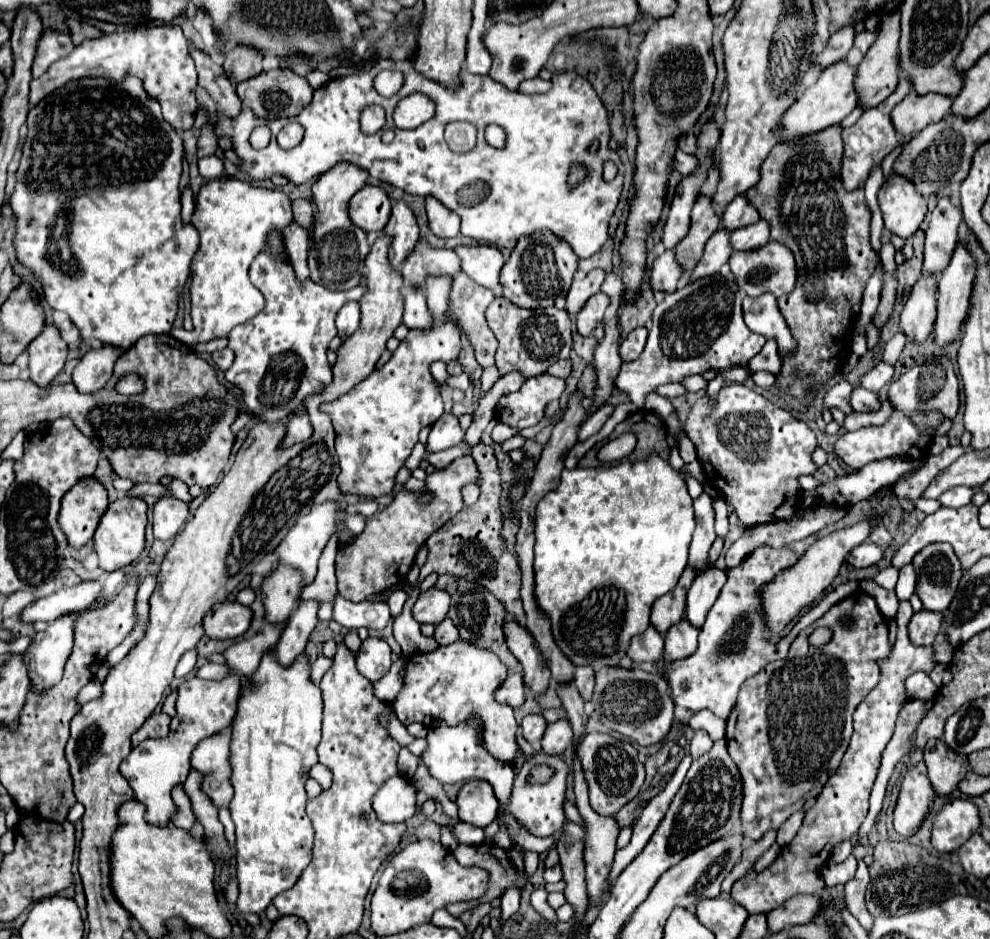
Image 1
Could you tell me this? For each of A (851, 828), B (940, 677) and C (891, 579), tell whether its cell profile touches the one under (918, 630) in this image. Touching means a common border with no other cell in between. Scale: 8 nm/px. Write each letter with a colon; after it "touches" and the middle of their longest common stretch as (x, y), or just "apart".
A: touches (908, 635)
B: apart
C: apart

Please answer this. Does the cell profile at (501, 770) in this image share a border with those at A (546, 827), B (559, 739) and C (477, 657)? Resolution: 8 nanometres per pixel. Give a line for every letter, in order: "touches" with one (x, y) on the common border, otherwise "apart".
A: touches (510, 791)
B: apart
C: touches (485, 742)

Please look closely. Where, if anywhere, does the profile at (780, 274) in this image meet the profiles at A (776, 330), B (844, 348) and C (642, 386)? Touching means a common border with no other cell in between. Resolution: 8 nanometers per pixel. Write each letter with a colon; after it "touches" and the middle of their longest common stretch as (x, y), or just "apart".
A: touches (760, 295)
B: touches (795, 265)
C: touches (736, 283)

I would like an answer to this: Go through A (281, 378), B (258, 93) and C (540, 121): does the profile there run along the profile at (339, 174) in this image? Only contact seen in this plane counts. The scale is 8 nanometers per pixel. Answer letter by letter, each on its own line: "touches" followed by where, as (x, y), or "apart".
A: touches (333, 290)
B: apart
C: touches (348, 162)

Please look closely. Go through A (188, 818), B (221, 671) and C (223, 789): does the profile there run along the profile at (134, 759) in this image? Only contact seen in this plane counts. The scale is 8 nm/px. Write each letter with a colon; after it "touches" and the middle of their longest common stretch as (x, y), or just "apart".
A: touches (174, 801)
B: touches (216, 680)
C: touches (202, 741)

